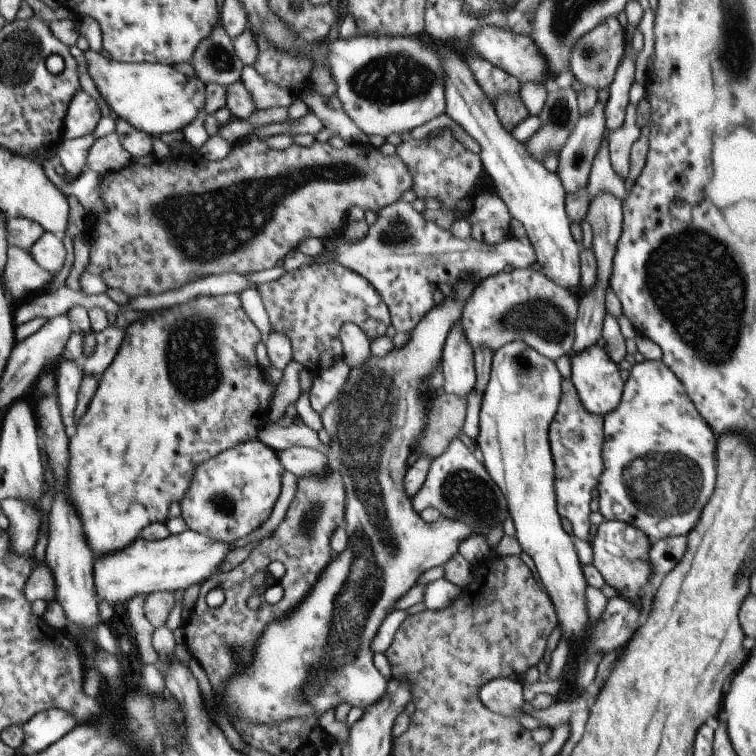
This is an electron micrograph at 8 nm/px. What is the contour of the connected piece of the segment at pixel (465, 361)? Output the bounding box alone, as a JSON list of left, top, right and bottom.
[440,324,475,396]

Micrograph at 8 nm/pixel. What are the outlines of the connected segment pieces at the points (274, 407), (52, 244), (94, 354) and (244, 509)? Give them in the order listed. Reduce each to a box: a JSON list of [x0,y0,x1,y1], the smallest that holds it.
[[268,359,303,421],[28,231,66,275],[82,327,125,376],[179,439,285,543]]

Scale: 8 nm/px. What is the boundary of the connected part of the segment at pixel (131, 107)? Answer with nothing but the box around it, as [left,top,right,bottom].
[83,49,206,137]

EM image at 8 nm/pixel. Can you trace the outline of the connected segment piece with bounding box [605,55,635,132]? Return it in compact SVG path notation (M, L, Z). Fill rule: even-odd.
M630 55L621 60L613 83L609 86L610 98L605 104L605 125L612 132L625 121L625 110L629 103L629 92L634 84L635 63Z

